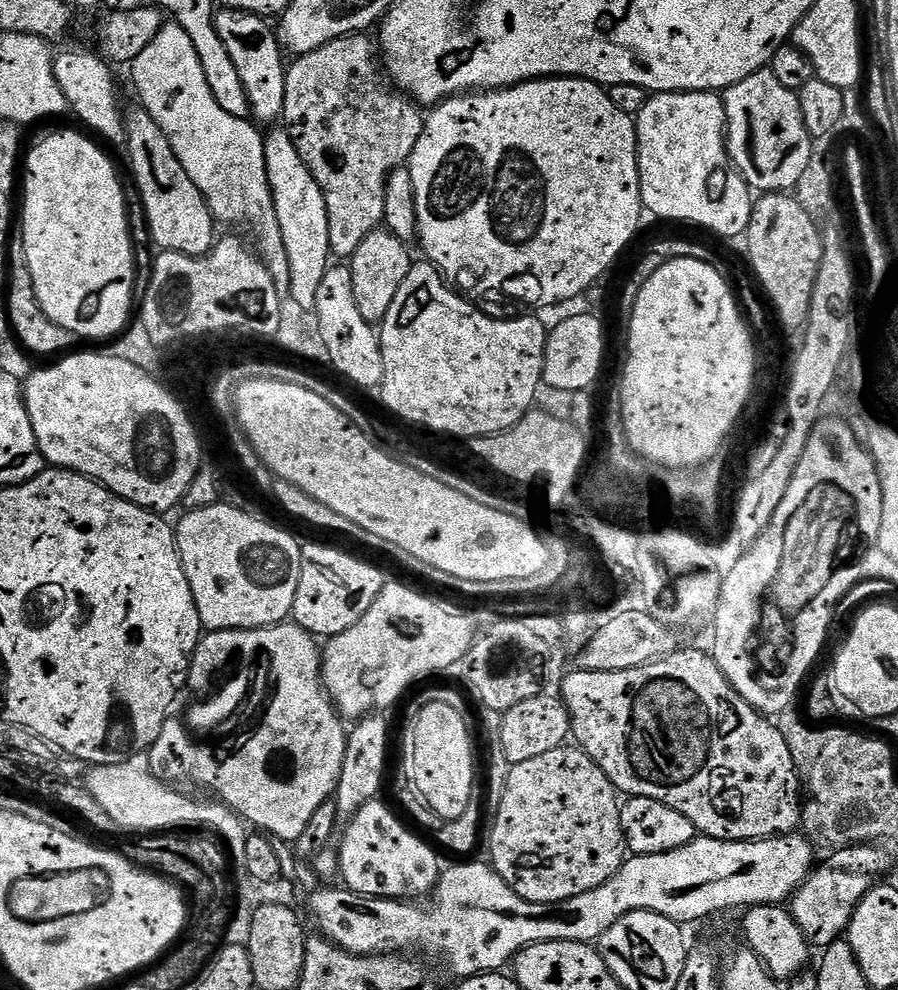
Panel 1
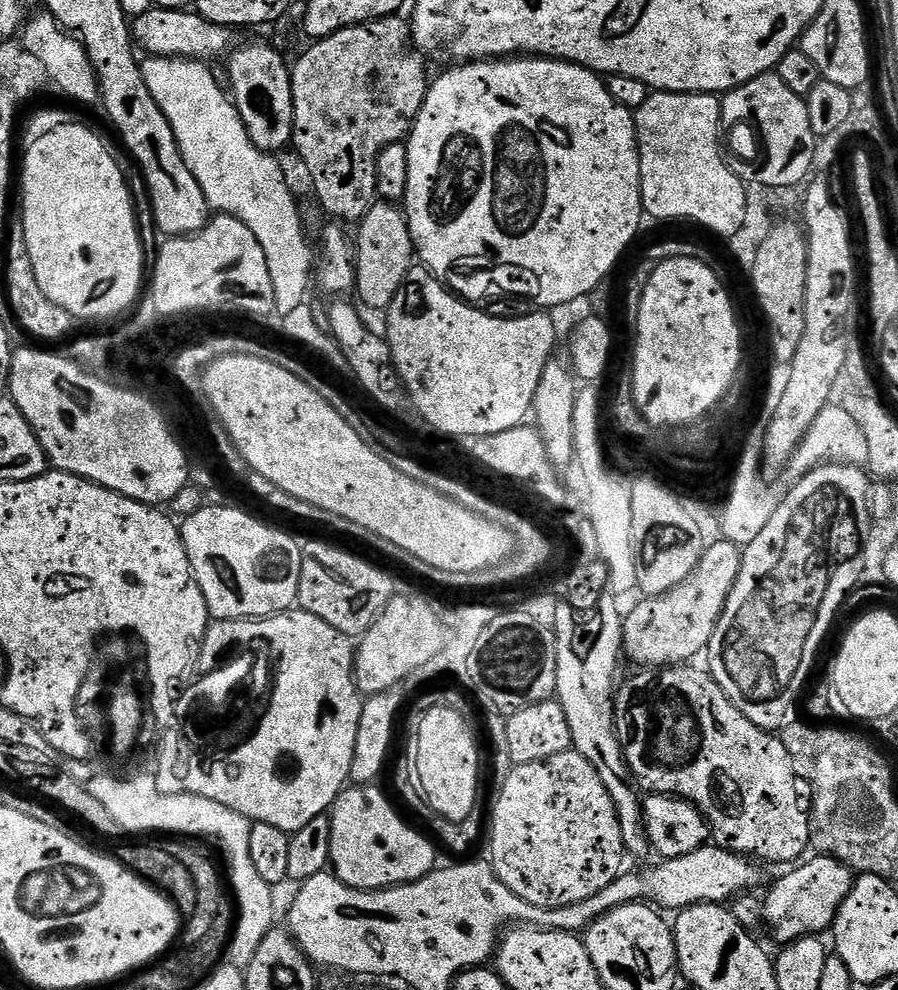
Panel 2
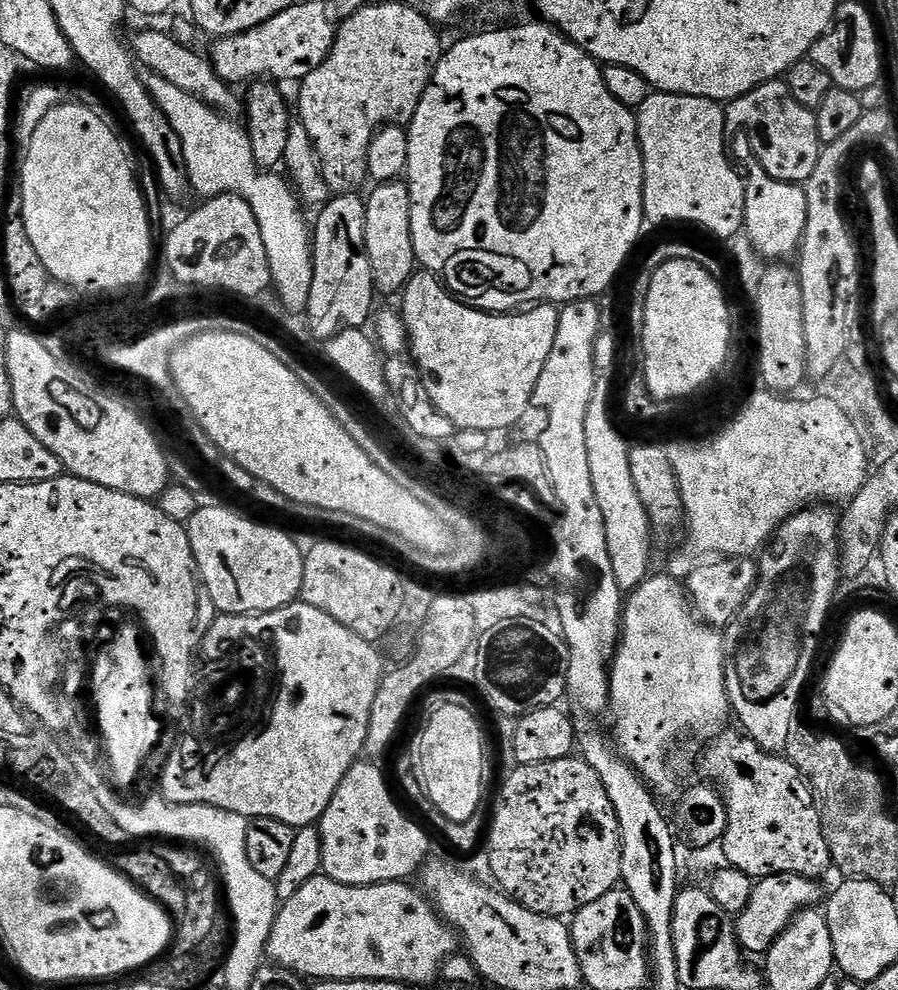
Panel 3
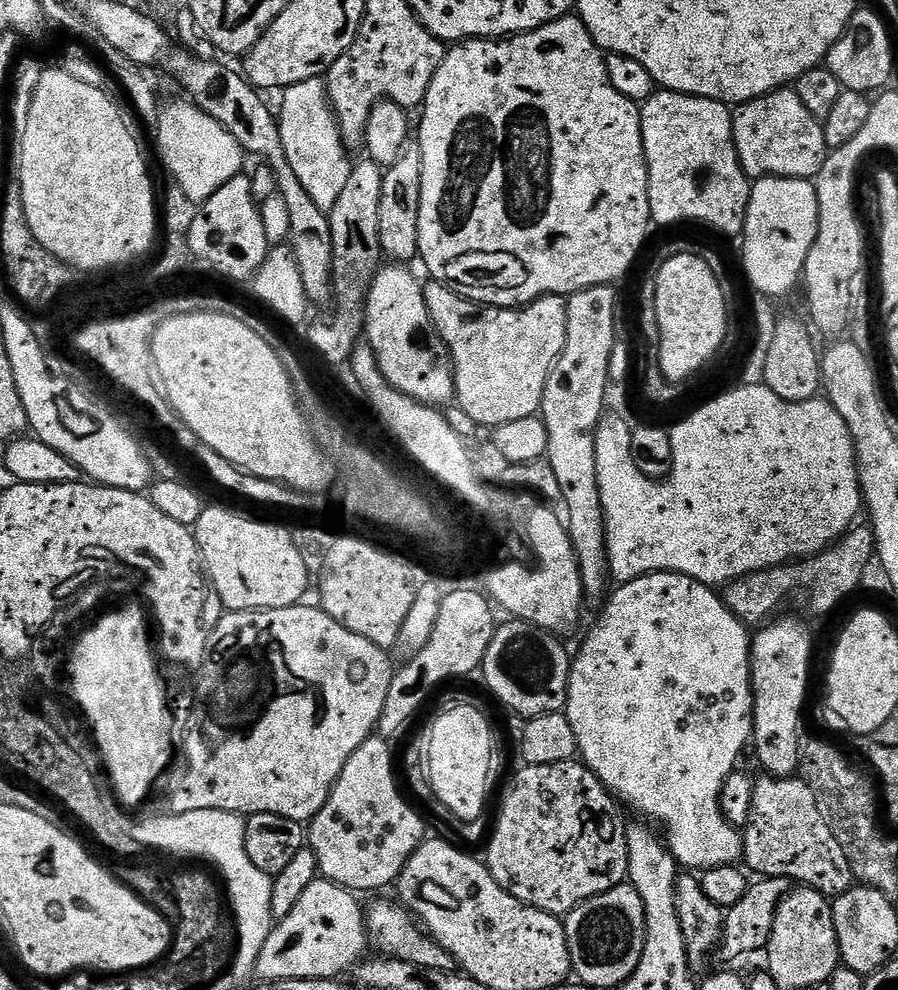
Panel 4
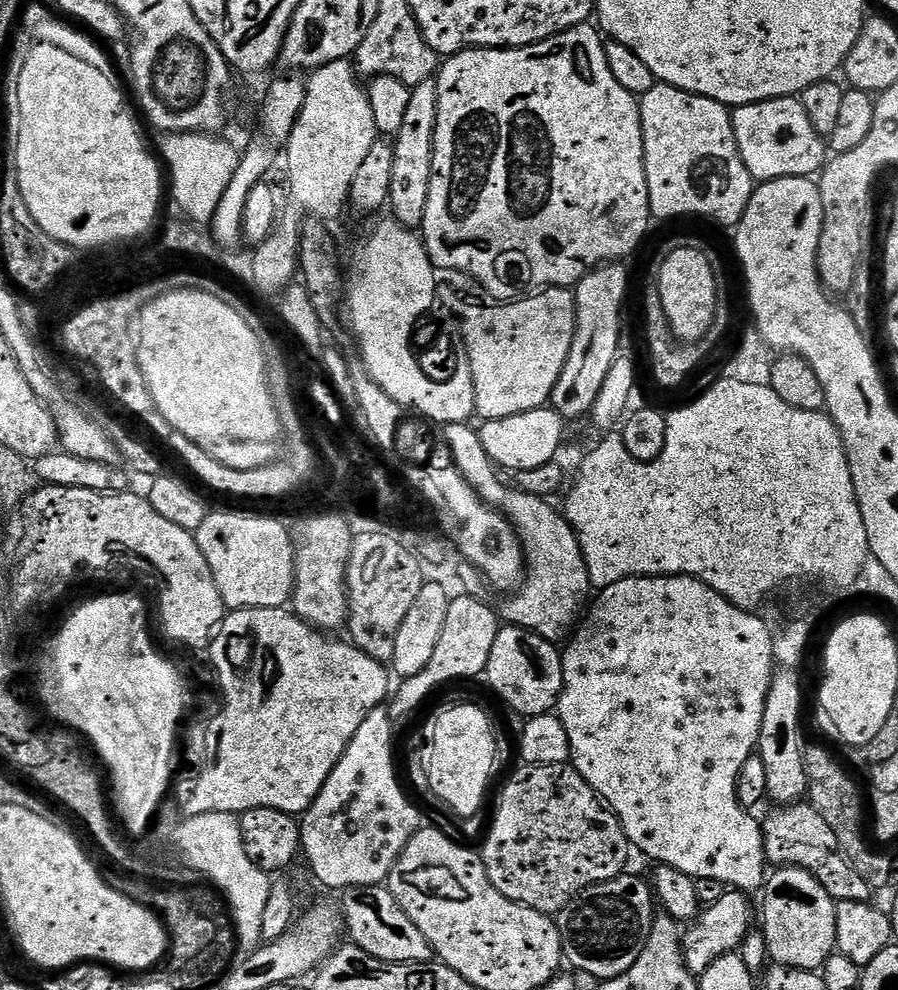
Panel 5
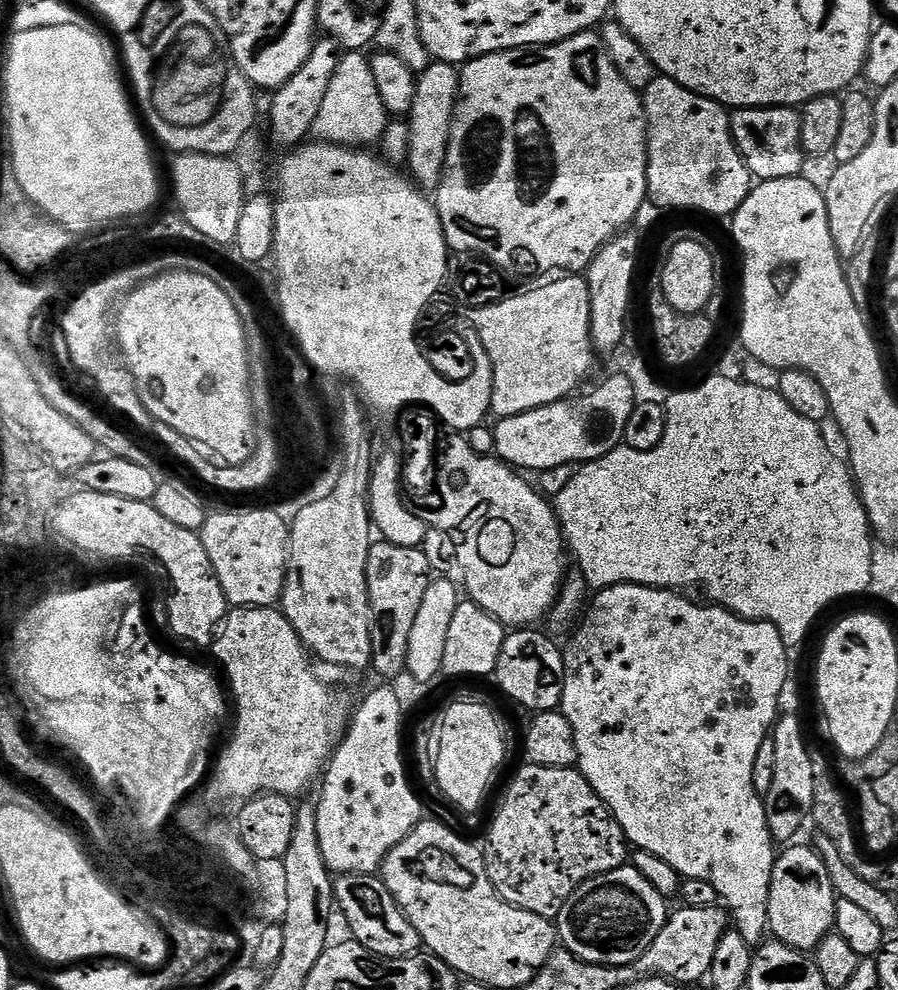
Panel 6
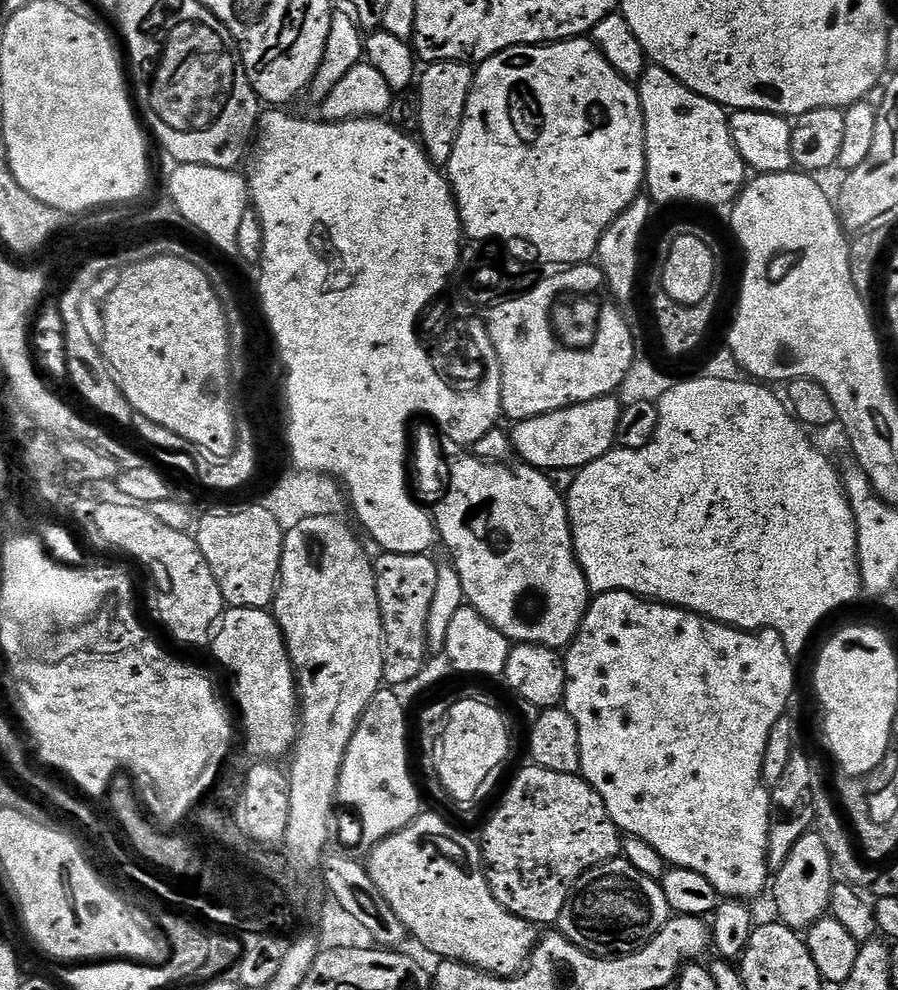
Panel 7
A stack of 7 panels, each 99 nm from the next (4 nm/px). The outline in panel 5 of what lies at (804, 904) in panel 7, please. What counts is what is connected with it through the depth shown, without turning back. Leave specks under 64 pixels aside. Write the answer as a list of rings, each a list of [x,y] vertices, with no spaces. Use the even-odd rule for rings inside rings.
[[[779,867],[767,879],[762,892],[762,931],[766,938],[768,957],[777,967],[819,971],[831,957],[837,942],[837,901],[830,898],[829,892],[812,874],[798,867]]]

